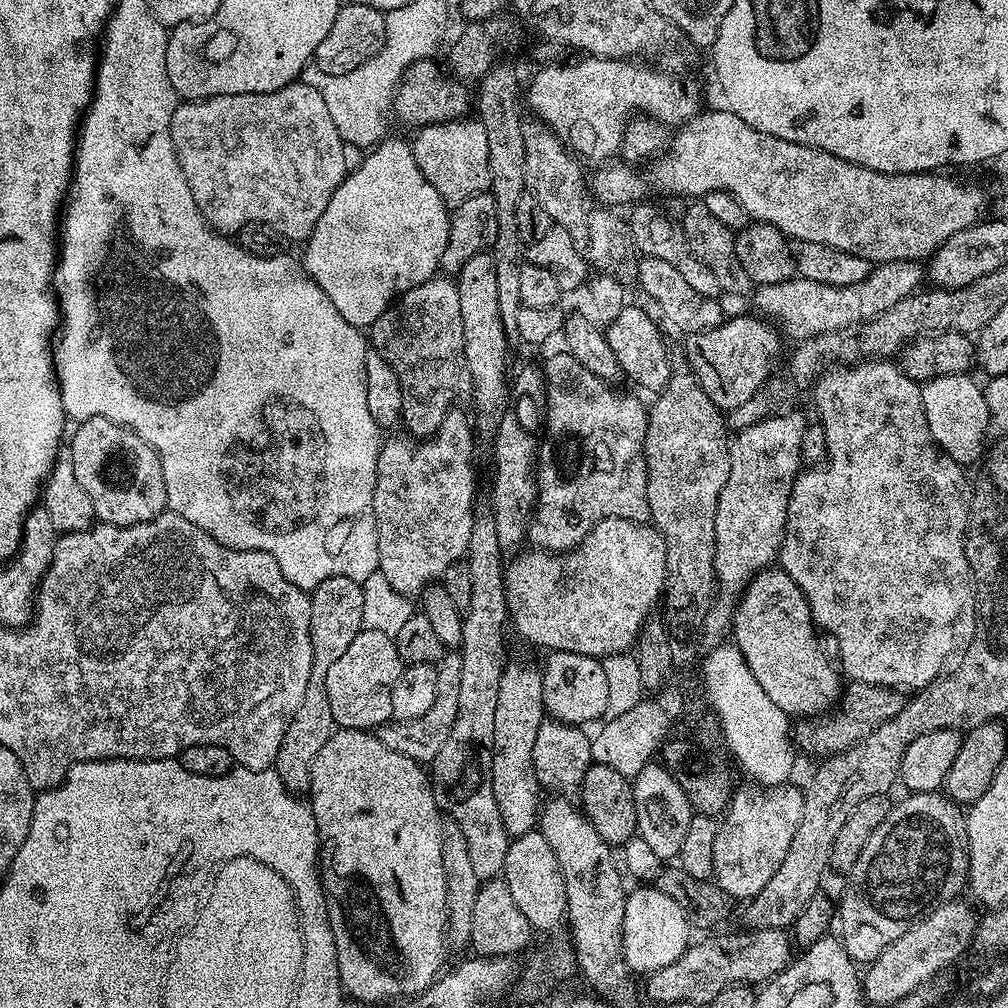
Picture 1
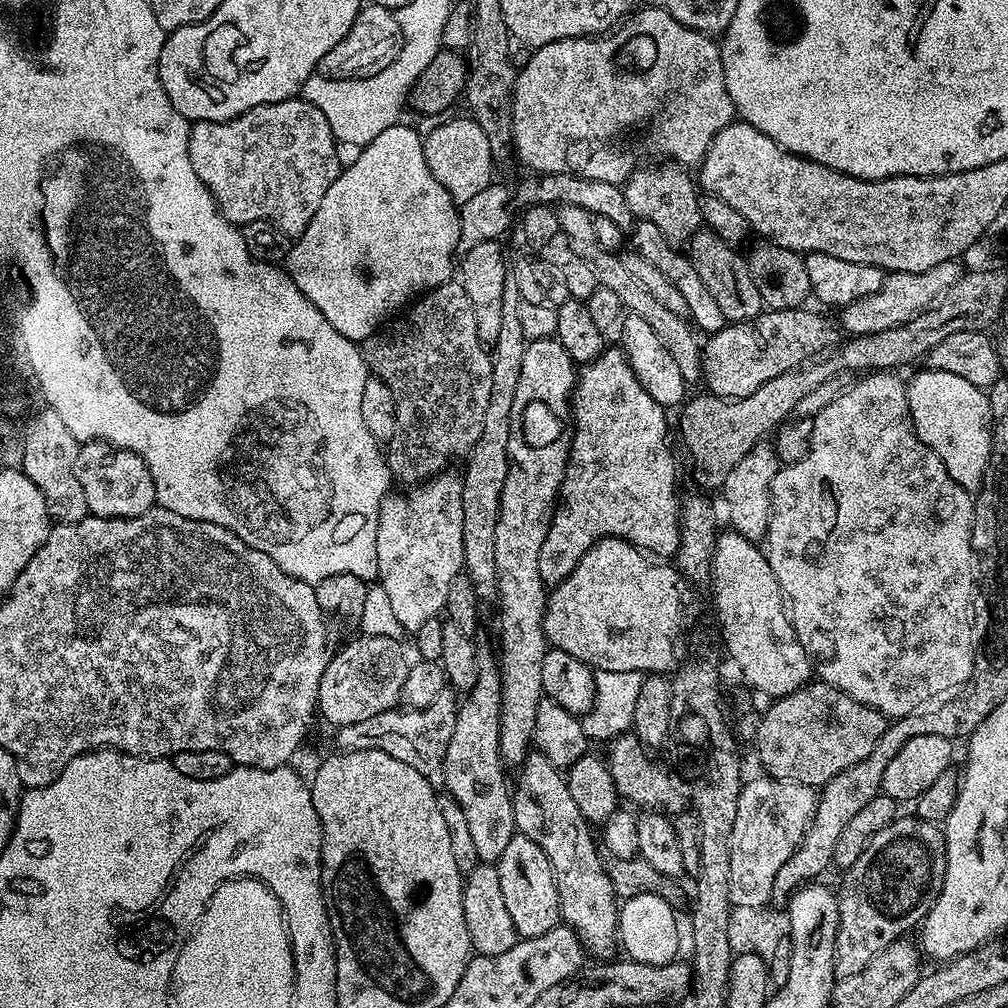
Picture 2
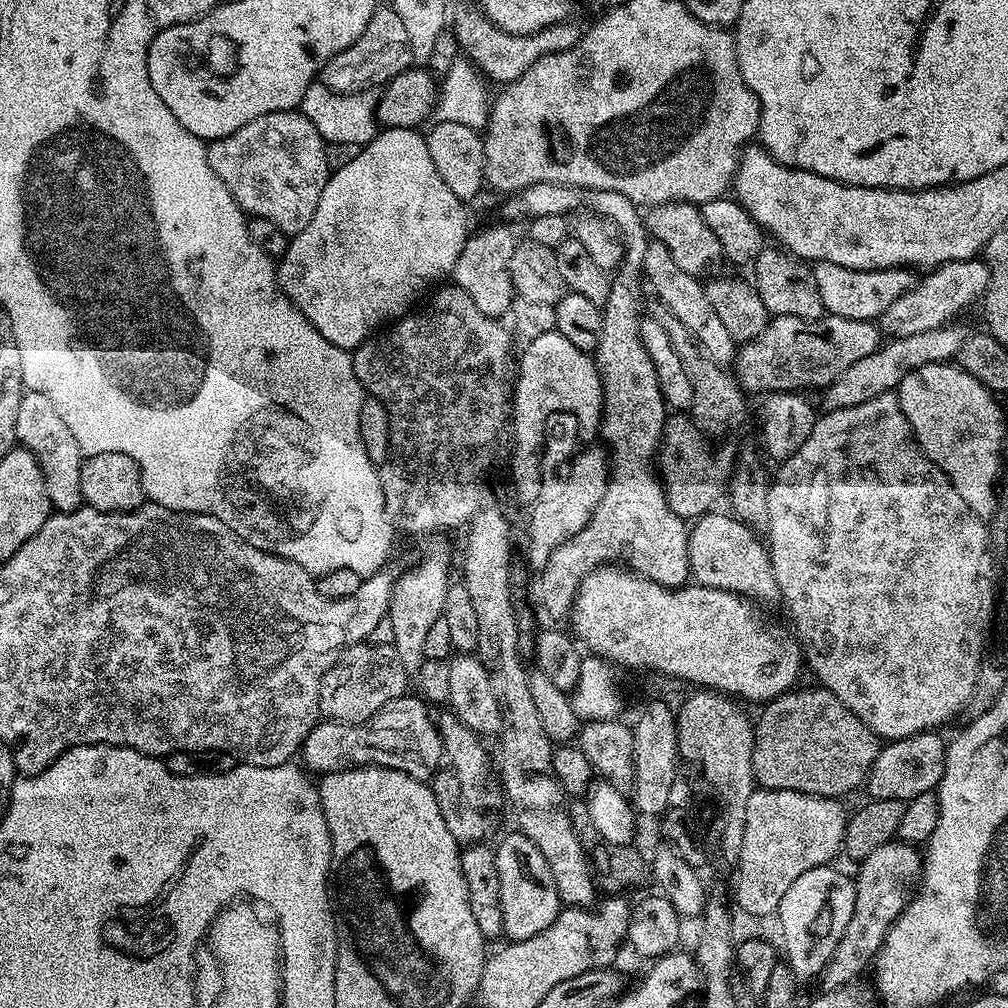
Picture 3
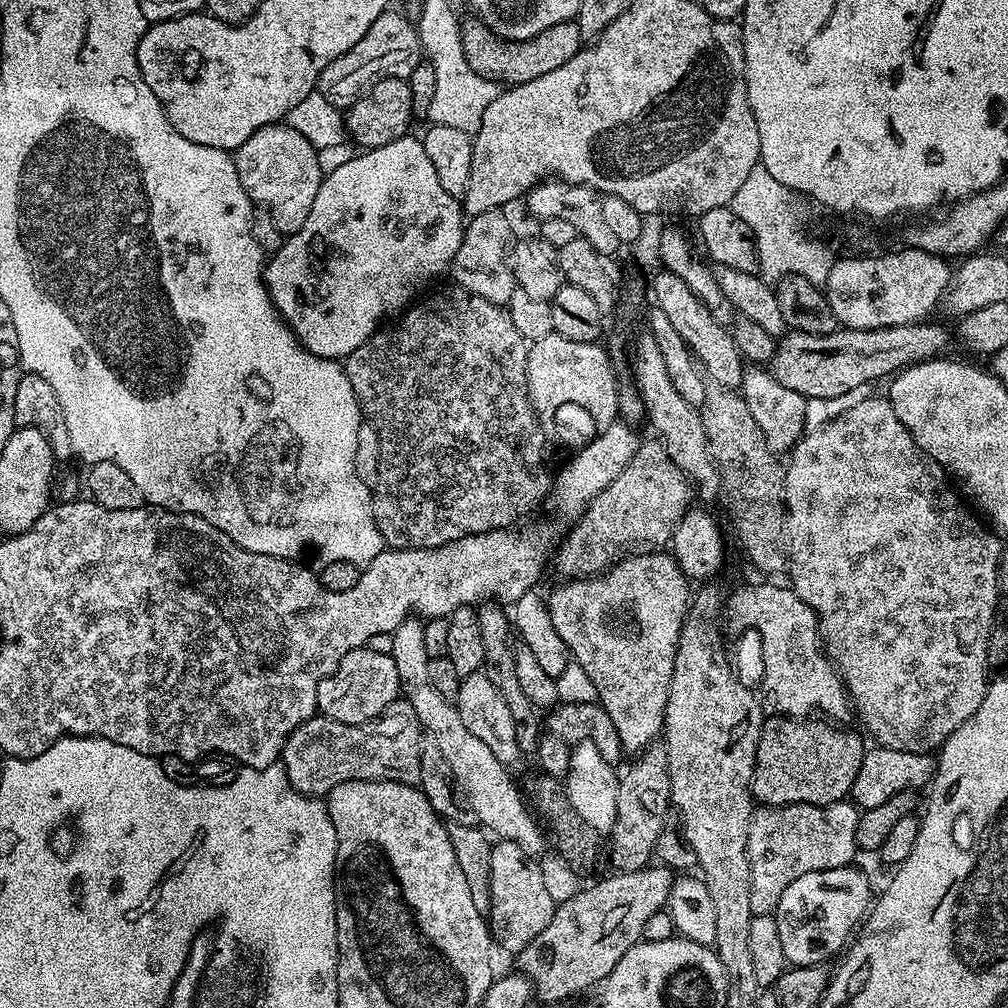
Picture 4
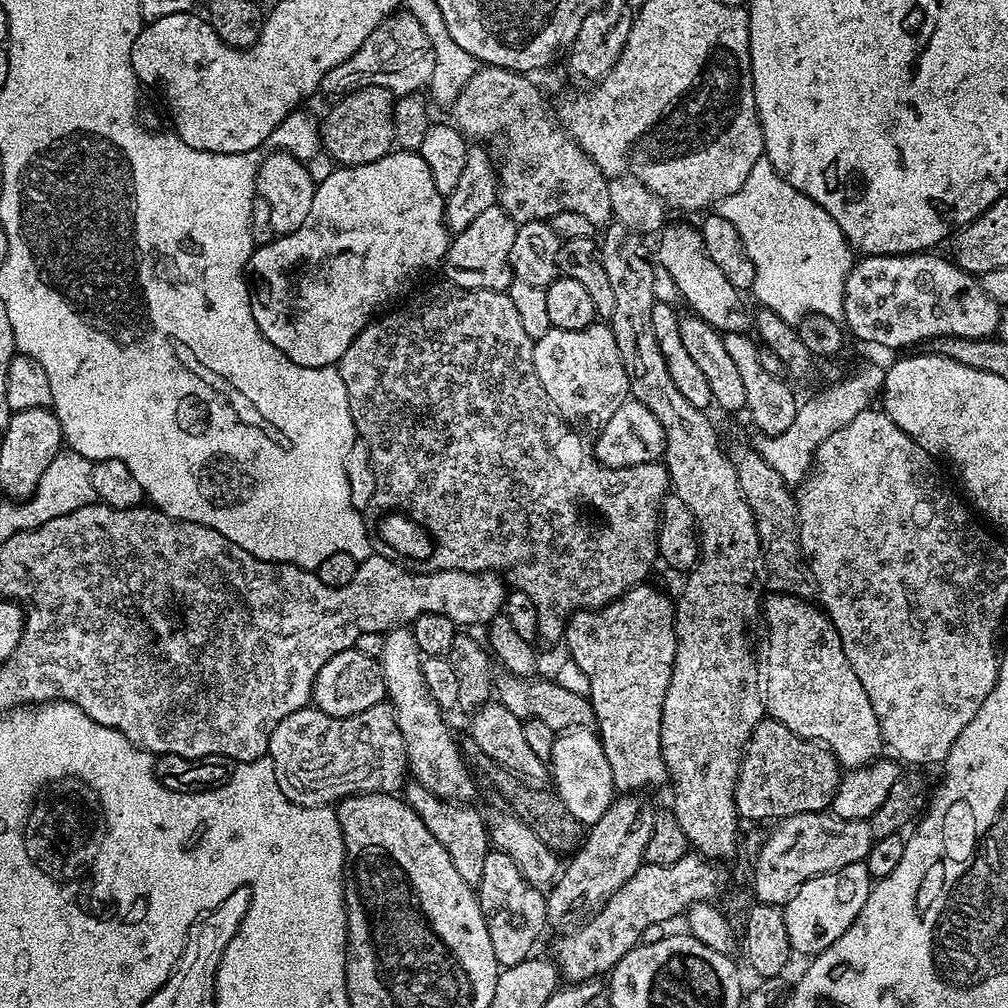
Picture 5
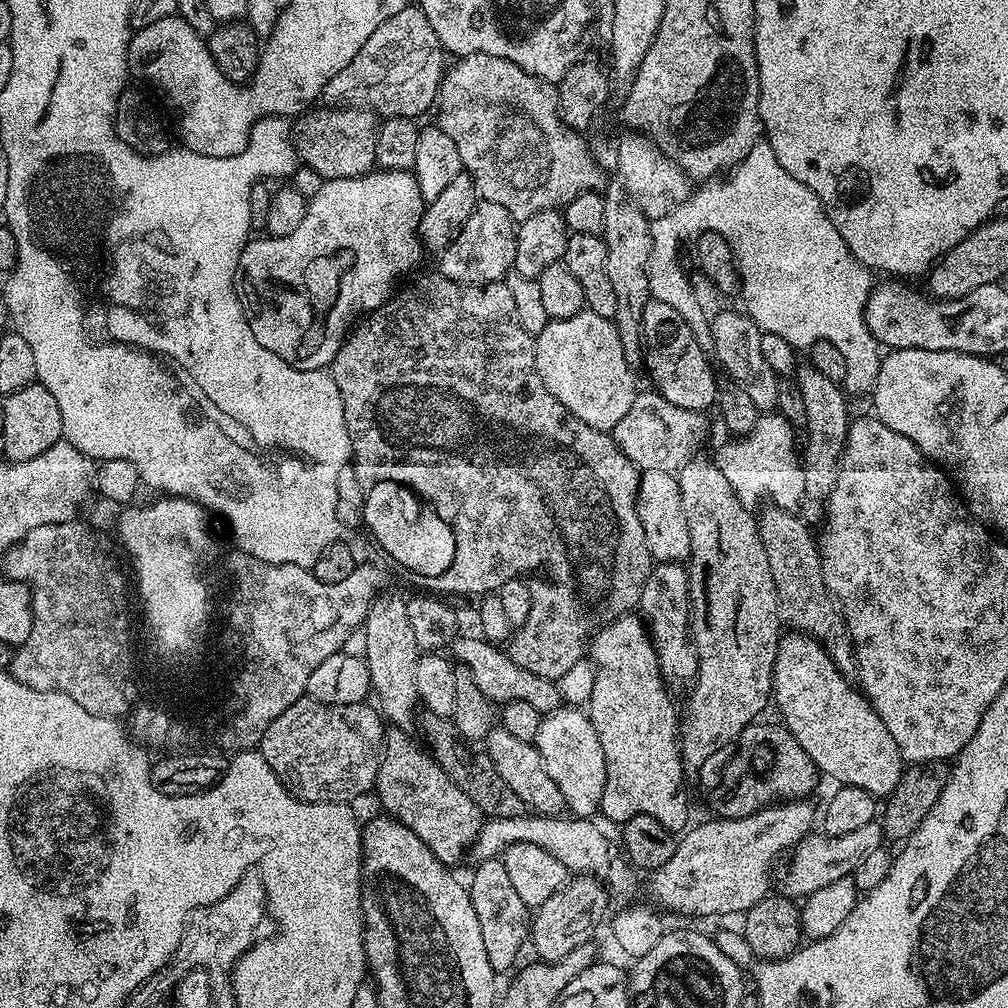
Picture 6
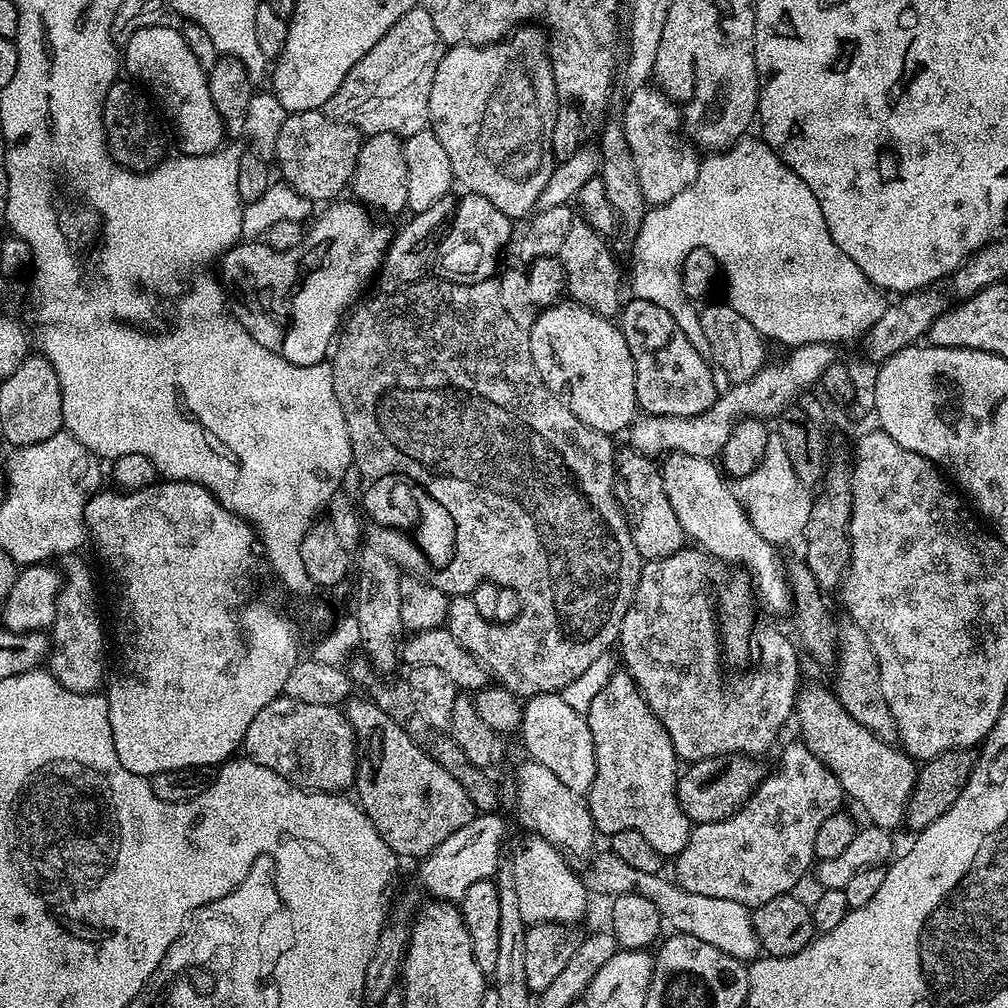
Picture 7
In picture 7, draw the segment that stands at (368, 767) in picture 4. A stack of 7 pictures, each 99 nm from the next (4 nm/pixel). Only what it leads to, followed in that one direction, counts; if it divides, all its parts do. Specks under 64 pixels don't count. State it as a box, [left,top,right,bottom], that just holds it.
[242,694,358,794]

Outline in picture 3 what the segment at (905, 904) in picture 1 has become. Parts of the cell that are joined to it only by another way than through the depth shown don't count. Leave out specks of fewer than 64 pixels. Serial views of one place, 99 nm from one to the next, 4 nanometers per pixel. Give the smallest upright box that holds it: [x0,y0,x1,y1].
[819,842,922,992]

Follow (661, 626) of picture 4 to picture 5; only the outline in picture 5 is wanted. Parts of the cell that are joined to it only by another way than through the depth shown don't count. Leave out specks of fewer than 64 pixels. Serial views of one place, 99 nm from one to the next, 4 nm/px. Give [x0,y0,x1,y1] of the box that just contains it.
[562,582,676,794]

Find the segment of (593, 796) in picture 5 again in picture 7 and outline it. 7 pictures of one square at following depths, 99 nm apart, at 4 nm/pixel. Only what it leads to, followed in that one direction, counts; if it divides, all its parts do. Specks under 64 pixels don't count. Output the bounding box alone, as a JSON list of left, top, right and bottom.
[518,692,594,794]

